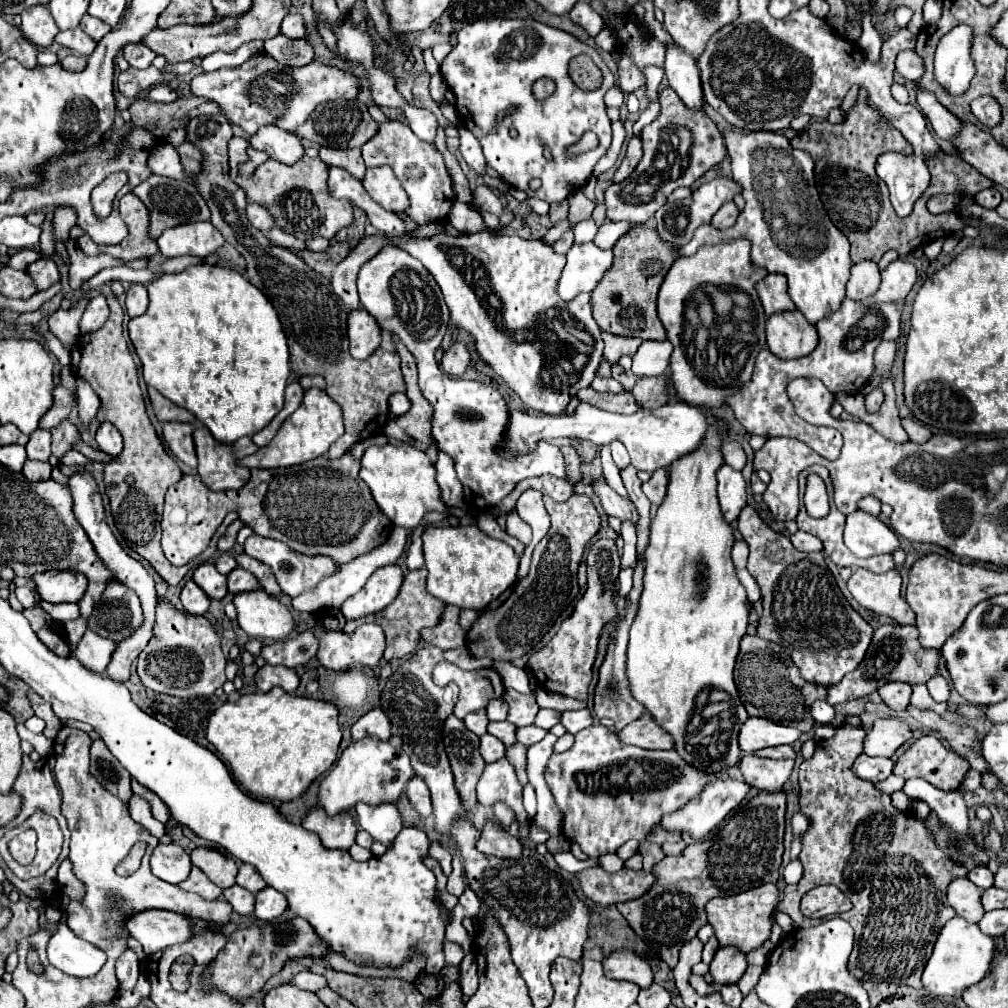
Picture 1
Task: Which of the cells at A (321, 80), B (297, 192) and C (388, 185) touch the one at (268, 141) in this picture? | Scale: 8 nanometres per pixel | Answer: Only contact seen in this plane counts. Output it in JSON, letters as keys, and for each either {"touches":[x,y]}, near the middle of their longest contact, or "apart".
{"A":{"touches":[275,125]},"B":{"touches":[286,163]},"C":"apart"}

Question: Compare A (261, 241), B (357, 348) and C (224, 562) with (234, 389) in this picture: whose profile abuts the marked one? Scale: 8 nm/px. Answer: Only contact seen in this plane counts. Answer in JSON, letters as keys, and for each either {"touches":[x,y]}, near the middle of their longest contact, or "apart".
{"A":{"touches":[277,317]},"B":"apart","C":"apart"}

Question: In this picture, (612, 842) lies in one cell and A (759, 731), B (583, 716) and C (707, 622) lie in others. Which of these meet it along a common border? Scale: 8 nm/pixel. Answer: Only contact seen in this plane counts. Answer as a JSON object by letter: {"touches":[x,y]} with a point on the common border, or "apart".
{"A":"apart","B":{"touches":[586,727]},"C":{"touches":[692,765]}}

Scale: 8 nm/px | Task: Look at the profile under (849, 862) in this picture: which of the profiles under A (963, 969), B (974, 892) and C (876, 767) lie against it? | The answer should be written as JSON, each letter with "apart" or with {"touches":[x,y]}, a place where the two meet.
{"A":{"touches":[937,938]},"B":{"touches":[946,893]},"C":{"touches":[857,775]}}

